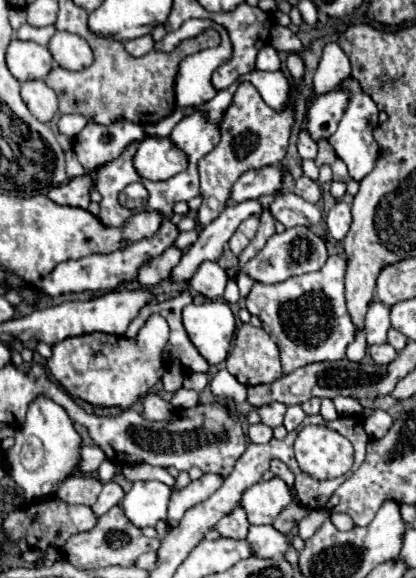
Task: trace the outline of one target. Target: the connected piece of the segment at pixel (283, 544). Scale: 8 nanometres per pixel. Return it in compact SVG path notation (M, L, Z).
M250 526L246 542L258 558L276 558L282 556L288 548L288 540L282 532L276 532L272 526Z

